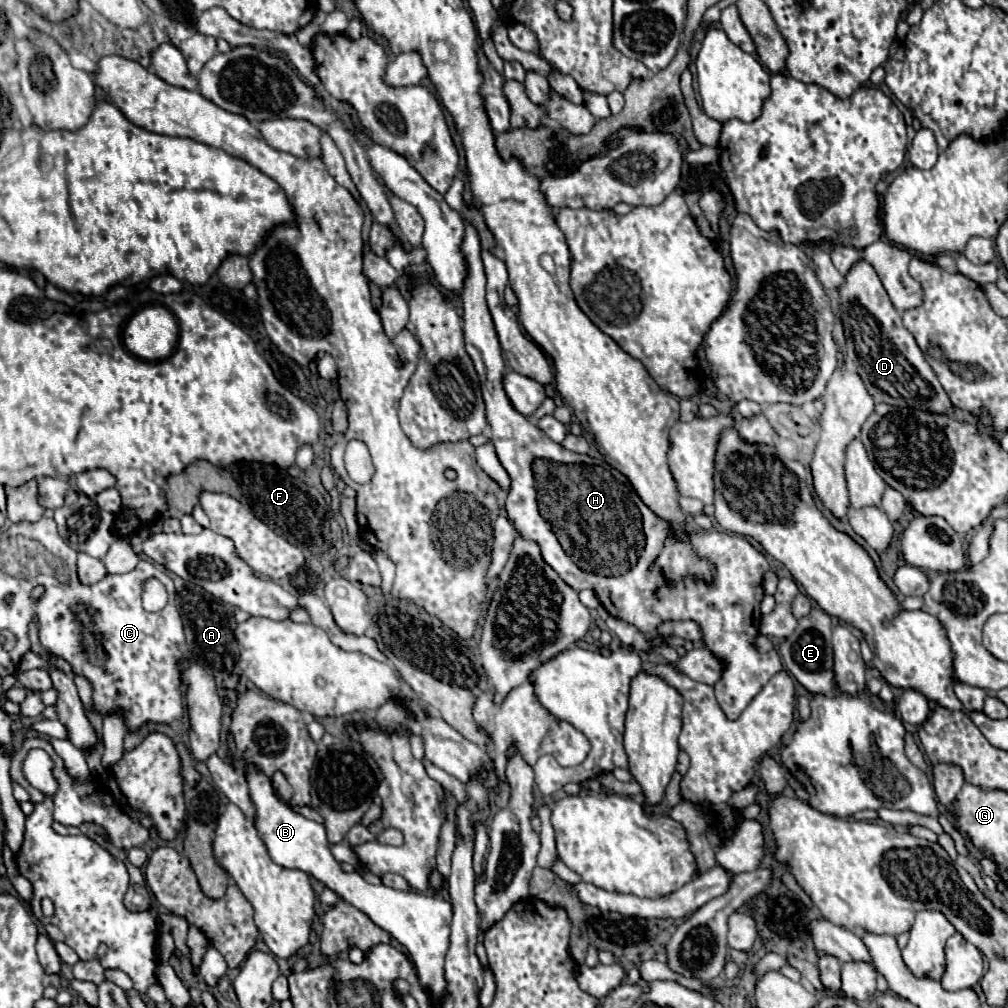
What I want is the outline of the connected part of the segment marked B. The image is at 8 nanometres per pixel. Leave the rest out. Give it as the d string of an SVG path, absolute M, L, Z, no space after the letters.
M247 766L247 768L241 768L241 772L245 774L245 778L249 782L251 800L257 806L255 826L257 826L257 832L261 834L261 838L265 840L269 856L283 868L299 868L299 870L315 876L319 882L323 882L327 888L331 888L341 900L345 900L347 904L351 904L357 910L361 910L363 914L367 914L367 918L373 924L377 924L379 928L389 932L391 938L395 938L401 946L405 946L405 950L409 952L409 956L417 968L421 986L433 998L445 998L447 996L445 994L447 980L443 974L443 958L445 958L447 946L449 946L449 924L451 924L451 916L453 916L451 904L443 898L425 896L415 890L401 892L401 890L387 888L383 884L373 886L373 884L365 882L357 872L351 872L351 874L343 872L339 862L333 858L333 854L329 850L329 842L327 842L323 824L303 818L289 804L279 800L269 778L265 774L261 774L259 770Z

